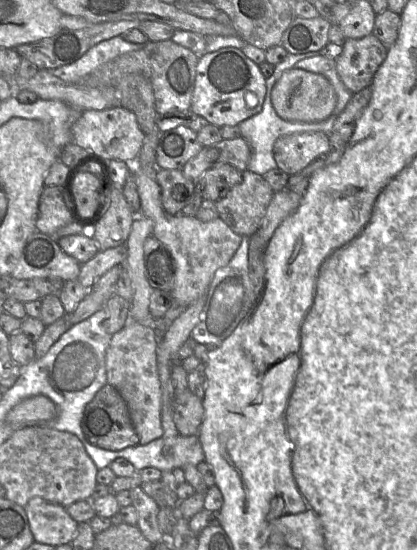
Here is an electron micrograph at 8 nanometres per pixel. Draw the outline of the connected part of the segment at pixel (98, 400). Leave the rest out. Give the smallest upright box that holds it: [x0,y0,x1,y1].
[81,384,139,451]

